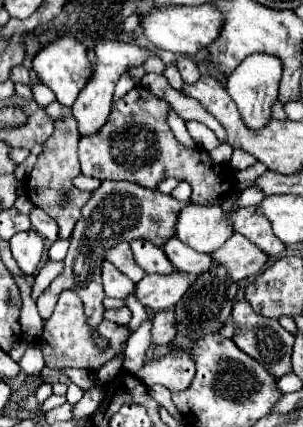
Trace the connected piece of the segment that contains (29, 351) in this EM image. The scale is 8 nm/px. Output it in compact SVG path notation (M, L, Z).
M30 344L26 348L26 354L20 360L20 368L26 374L40 374L40 370L44 368L44 358L42 358L42 350L36 344Z

